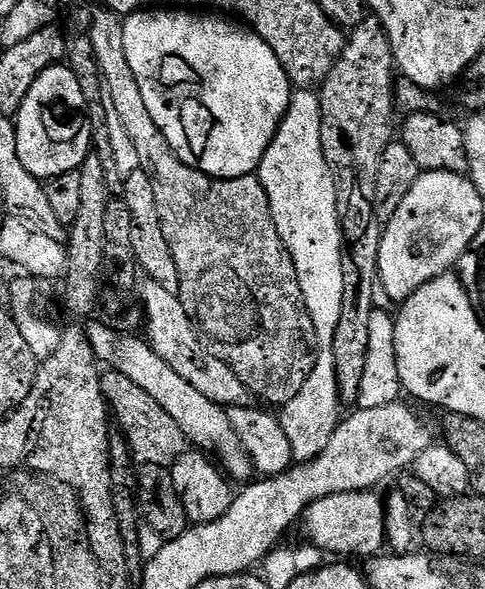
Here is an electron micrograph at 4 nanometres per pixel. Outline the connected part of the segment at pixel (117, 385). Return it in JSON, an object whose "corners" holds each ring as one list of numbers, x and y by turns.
{"corners":[[108,370,103,373,102,393,117,423,119,420,127,432,126,436,130,444,128,448,133,457,150,466,165,467,168,451,174,451,179,440,182,440,183,433,178,422,173,420,172,416,168,415,166,410,148,392,118,371]]}

